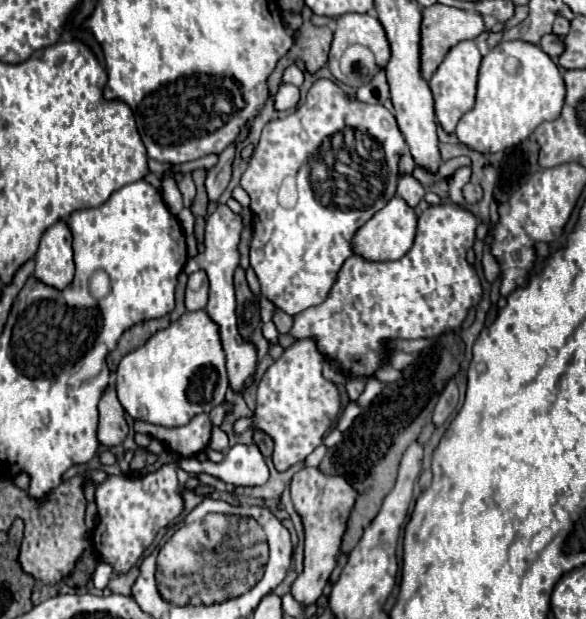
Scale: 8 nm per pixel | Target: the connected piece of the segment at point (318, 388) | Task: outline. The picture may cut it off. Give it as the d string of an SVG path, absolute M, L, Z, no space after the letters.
M298 339L274 361L258 383L258 405L252 419L238 419L234 423L236 433L258 427L274 439L272 461L278 471L286 471L295 463L303 462L306 455L322 443L334 419L338 419L340 395L336 385L322 375L324 361L326 355L318 349L316 339Z

